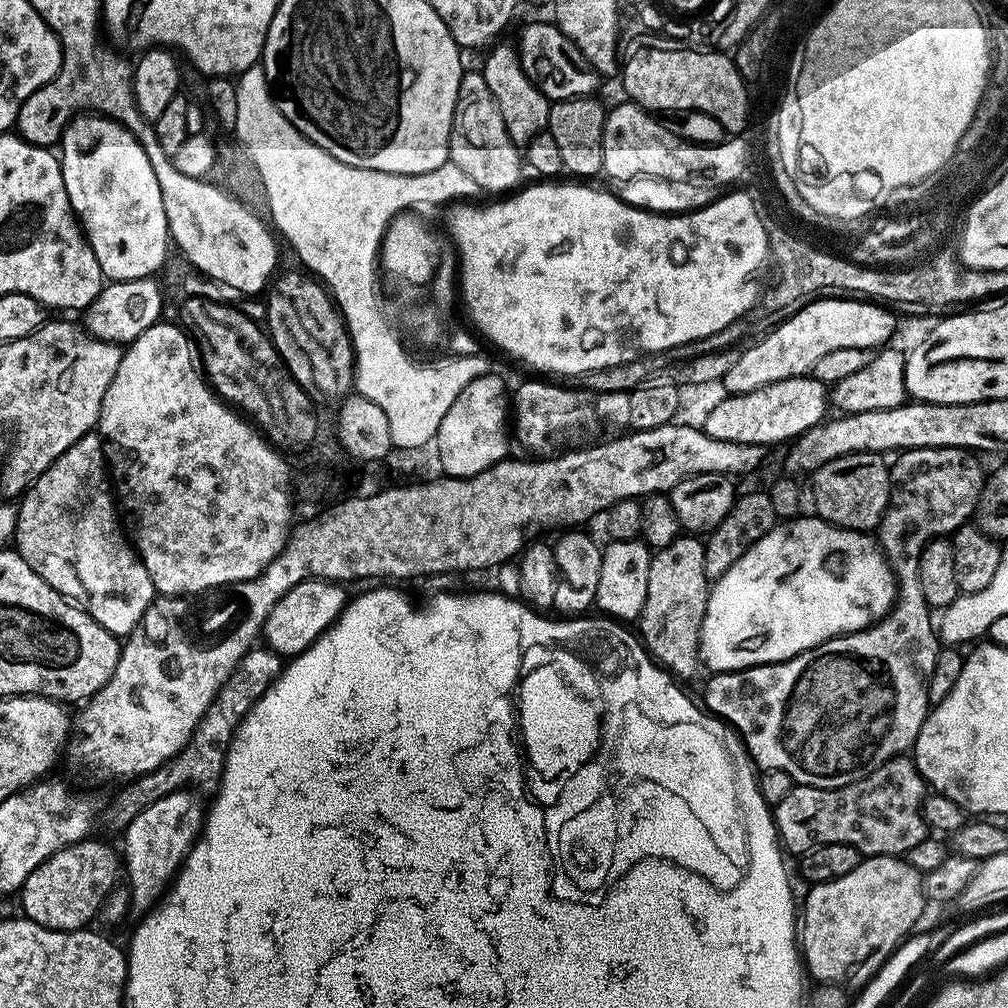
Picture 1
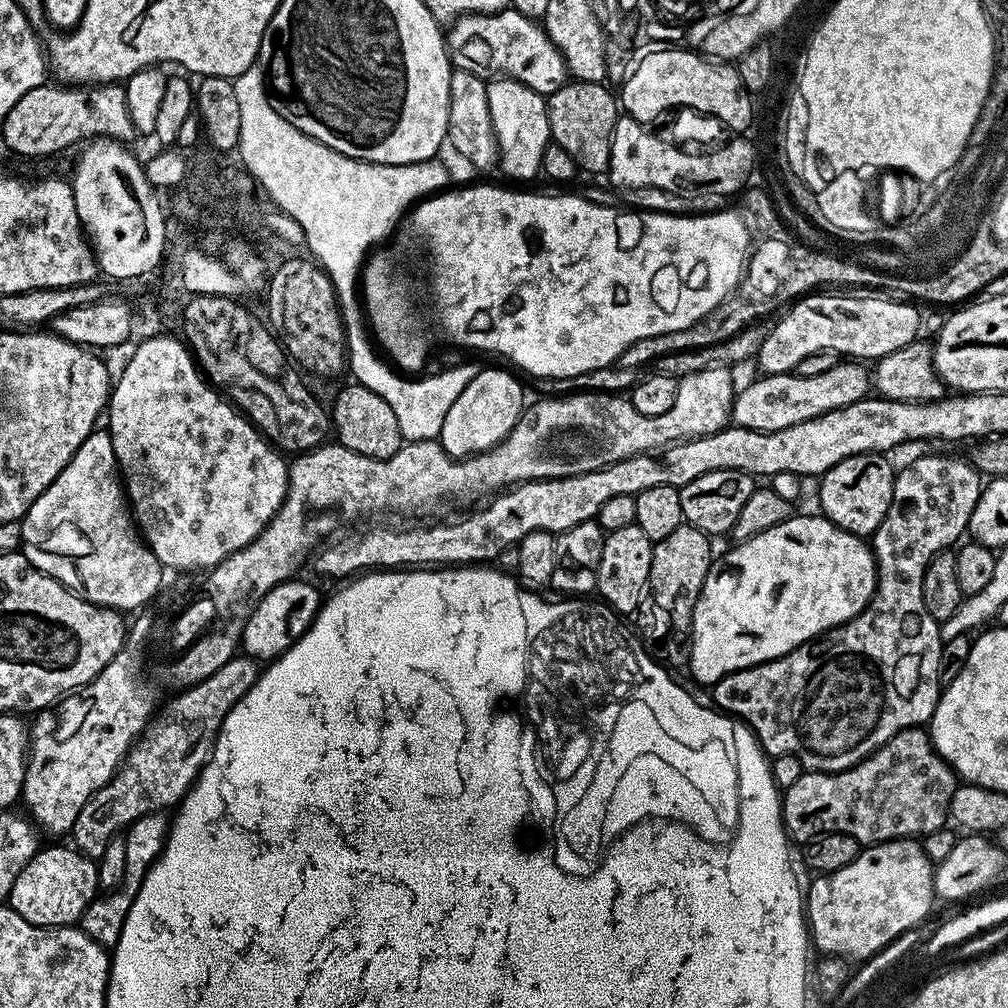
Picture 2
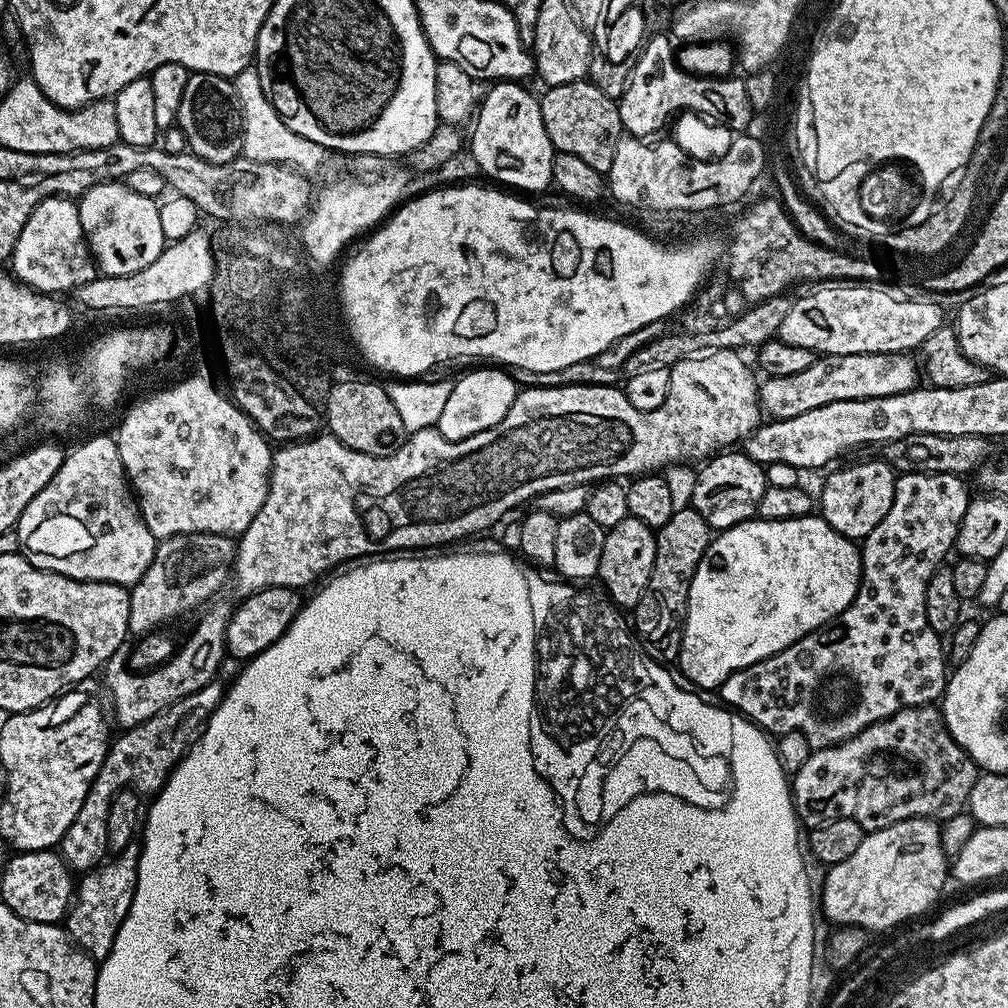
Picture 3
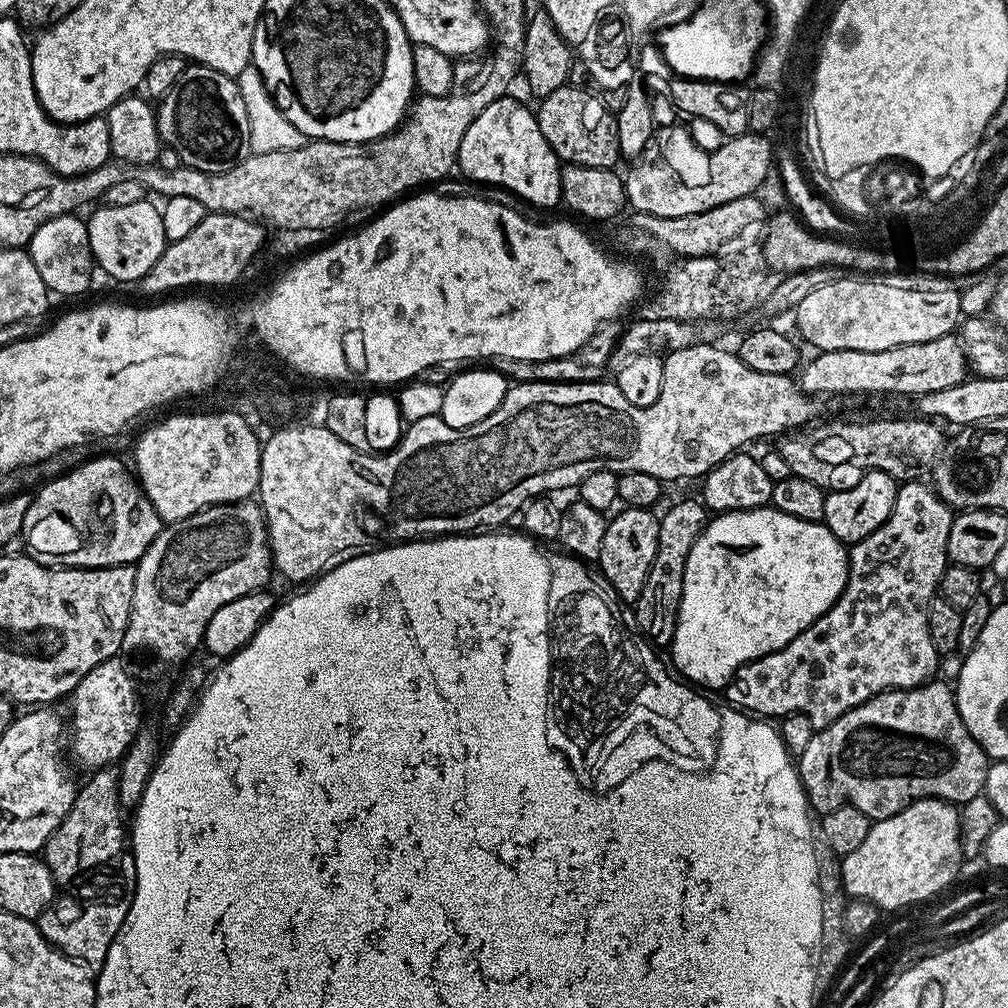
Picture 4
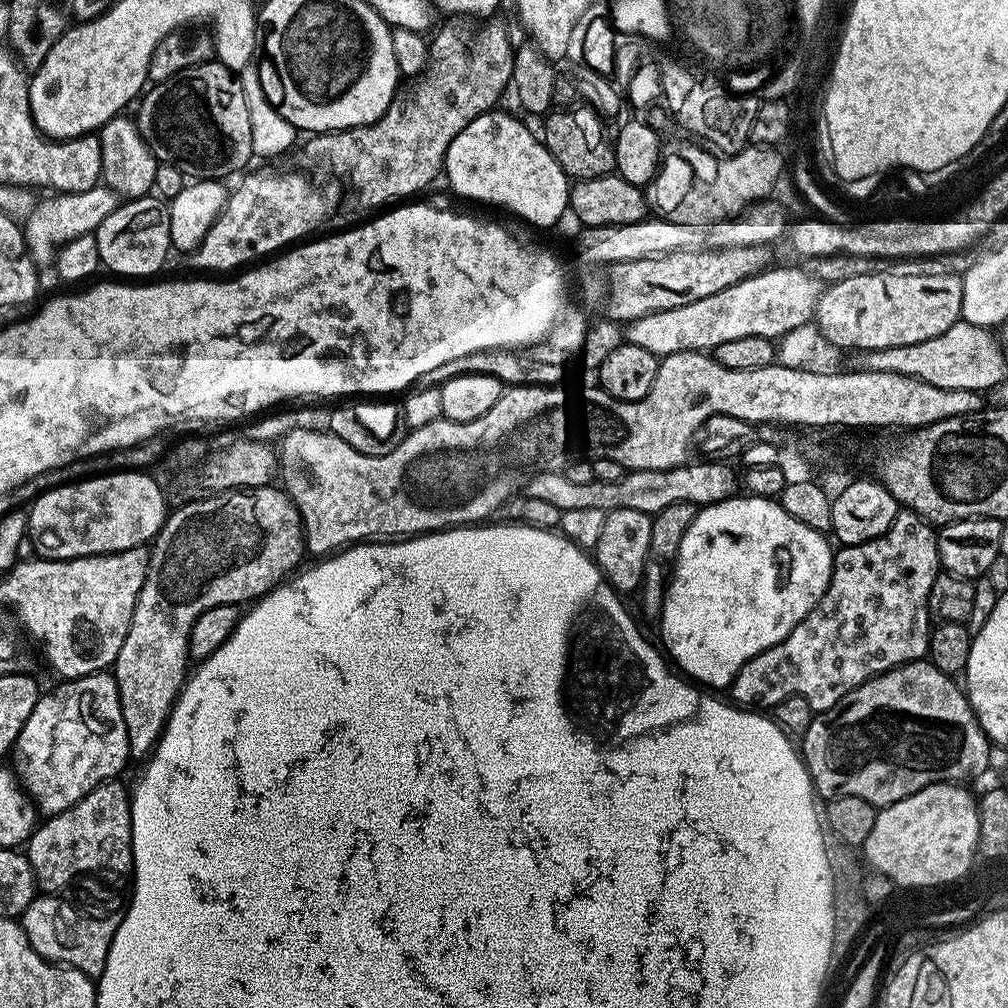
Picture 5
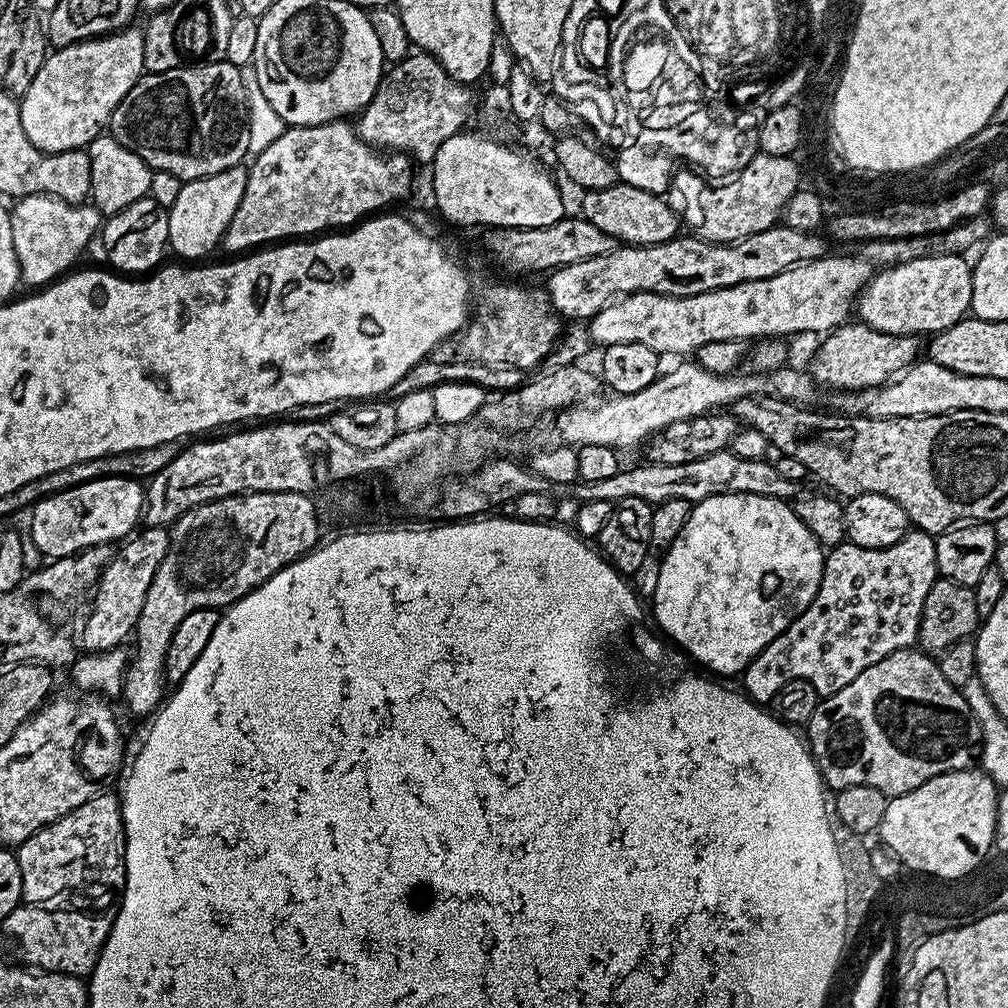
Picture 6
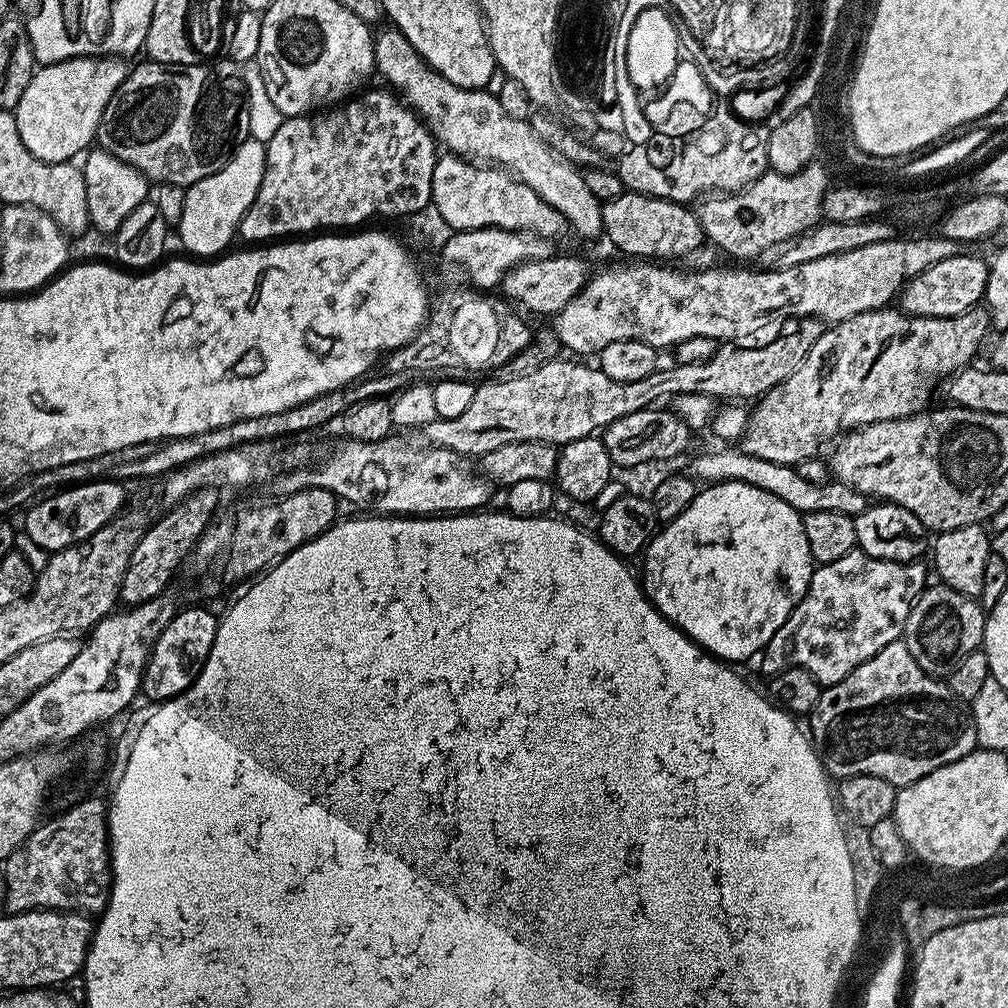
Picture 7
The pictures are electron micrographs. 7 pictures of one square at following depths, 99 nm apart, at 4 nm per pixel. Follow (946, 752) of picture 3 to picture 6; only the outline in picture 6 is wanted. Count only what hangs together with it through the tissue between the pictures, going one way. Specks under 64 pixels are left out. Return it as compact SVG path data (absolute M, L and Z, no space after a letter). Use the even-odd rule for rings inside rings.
M903 648L902 651L895 651L894 654L882 658L882 662L874 662L874 666L866 666L866 670L862 670L862 674L858 674L858 678L854 678L854 682L842 686L842 690L838 690L832 696L823 697L814 710L810 722L806 725L806 732L808 732L808 736L806 735L807 747L811 751L812 759L816 762L816 767L820 769L820 775L827 787L839 790L850 786L874 786L890 798L910 794L910 790L918 790L918 786L930 782L930 778L943 772L961 772L963 768L973 767L974 761L981 751L979 723L971 713L961 689L947 682L942 675L939 663L933 657L923 654L916 648Z

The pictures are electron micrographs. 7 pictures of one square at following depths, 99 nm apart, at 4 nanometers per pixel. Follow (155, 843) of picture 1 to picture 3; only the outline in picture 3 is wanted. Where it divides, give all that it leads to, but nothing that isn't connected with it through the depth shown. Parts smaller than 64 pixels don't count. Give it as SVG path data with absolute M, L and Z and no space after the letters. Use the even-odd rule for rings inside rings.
M135 843L126 846L126 850L122 850L112 861L110 860L79 877L66 917L68 937L76 947L88 953L97 962L105 960L114 950L114 938L130 910L130 902L136 889L139 847Z

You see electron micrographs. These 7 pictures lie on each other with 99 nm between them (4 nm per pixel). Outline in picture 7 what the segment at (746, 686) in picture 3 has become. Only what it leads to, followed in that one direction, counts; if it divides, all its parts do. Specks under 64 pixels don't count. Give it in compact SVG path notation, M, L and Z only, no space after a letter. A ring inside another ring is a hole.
M859 550L838 558L838 562L819 565L806 594L759 657L765 677L777 676L787 668L805 668L822 686L842 682L850 670L874 658L882 646L903 637L912 603L926 587L928 572L922 565L879 560Z

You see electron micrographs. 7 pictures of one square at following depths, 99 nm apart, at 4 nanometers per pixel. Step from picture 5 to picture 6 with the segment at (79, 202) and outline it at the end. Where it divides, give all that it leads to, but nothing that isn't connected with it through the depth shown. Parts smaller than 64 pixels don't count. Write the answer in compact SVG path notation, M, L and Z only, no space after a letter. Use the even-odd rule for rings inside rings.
M22 196L13 204L16 205L10 208L10 226L14 234L14 254L25 285L47 286L63 277L80 252L87 250L88 243L95 236L97 239L102 228L102 213L91 202L74 205L57 196Z

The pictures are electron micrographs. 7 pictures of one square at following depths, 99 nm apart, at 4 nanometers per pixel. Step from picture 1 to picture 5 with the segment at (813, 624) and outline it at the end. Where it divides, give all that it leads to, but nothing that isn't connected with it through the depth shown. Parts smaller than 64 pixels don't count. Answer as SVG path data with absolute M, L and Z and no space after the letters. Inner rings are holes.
M737 494L717 504L703 505L697 511L694 522L690 522L690 530L686 530L686 535L682 537L682 546L678 546L674 567L671 569L670 579L666 584L664 605L658 617L660 640L664 643L665 648L663 651L669 657L672 655L676 659L675 667L685 677L695 681L697 685L708 690L716 690L712 688L727 689L742 670L742 666L746 662L750 662L750 658L762 654L770 646L781 644L792 633L794 626L798 626L798 622L802 622L802 618L806 618L806 614L810 614L810 610L814 610L814 606L820 601L822 594L826 594L828 583L832 577L832 561L834 559L834 548L828 545L828 540L829 537L825 533L810 530L810 526L802 526L802 522L798 522L798 518L790 518L790 514L786 514L786 510L780 503L767 496Z

